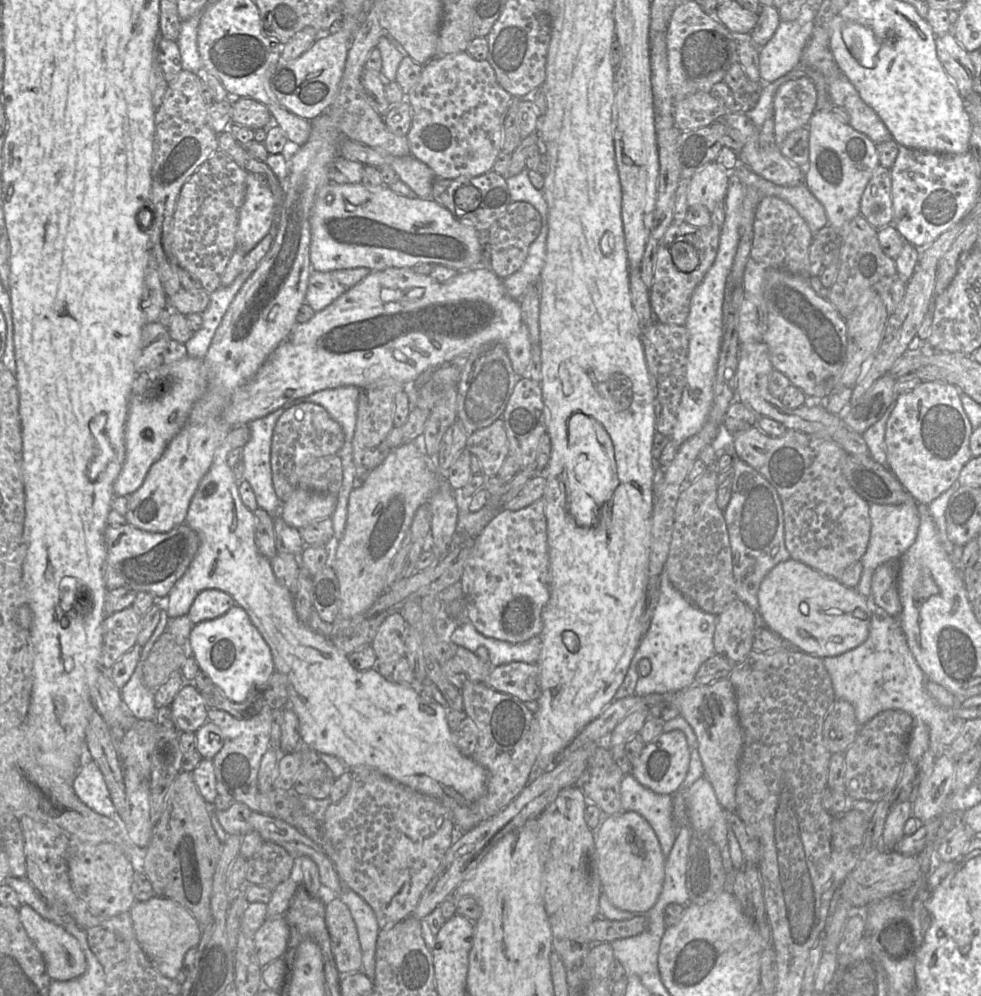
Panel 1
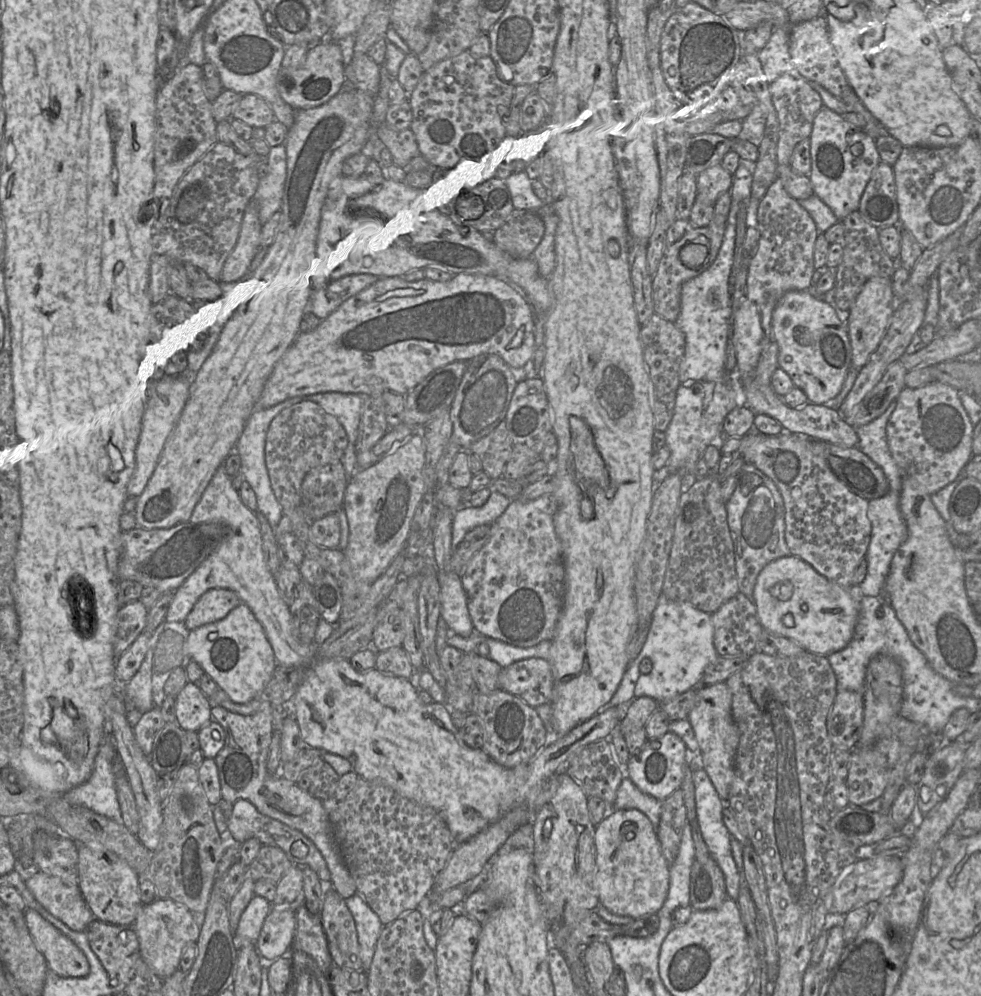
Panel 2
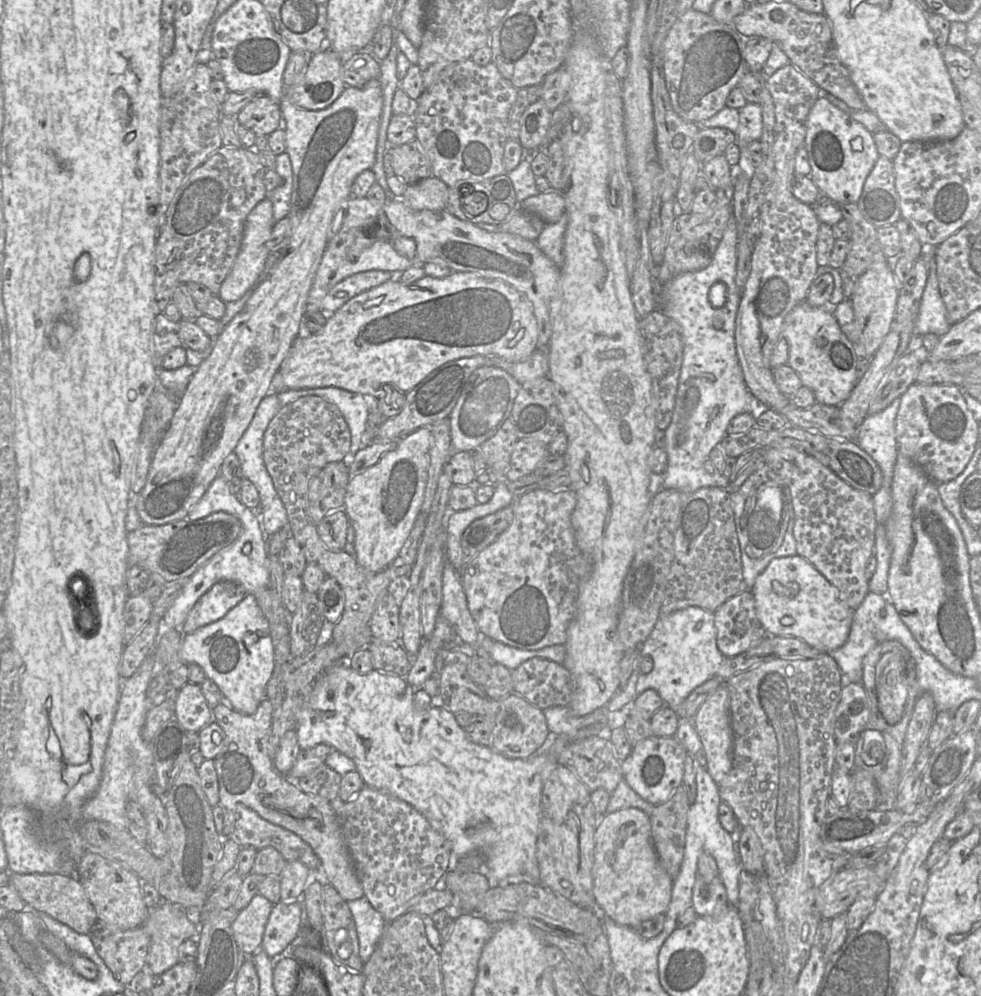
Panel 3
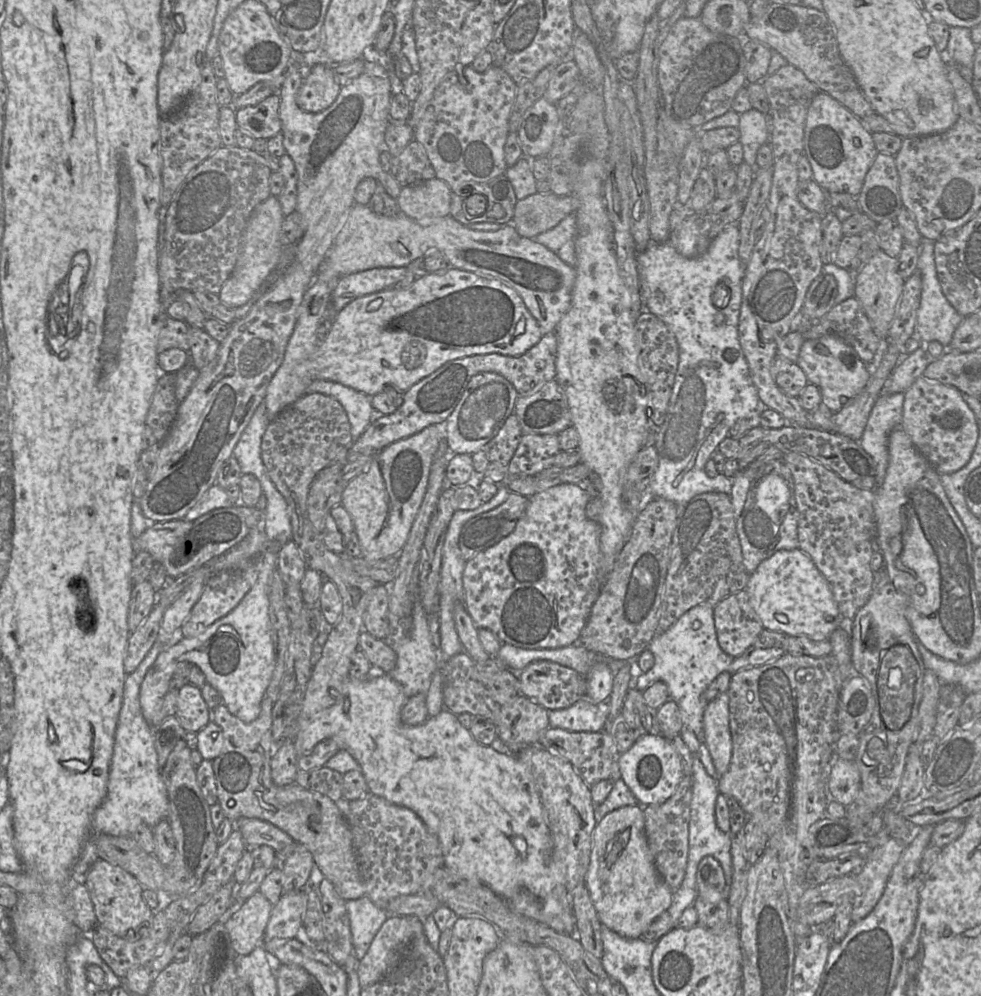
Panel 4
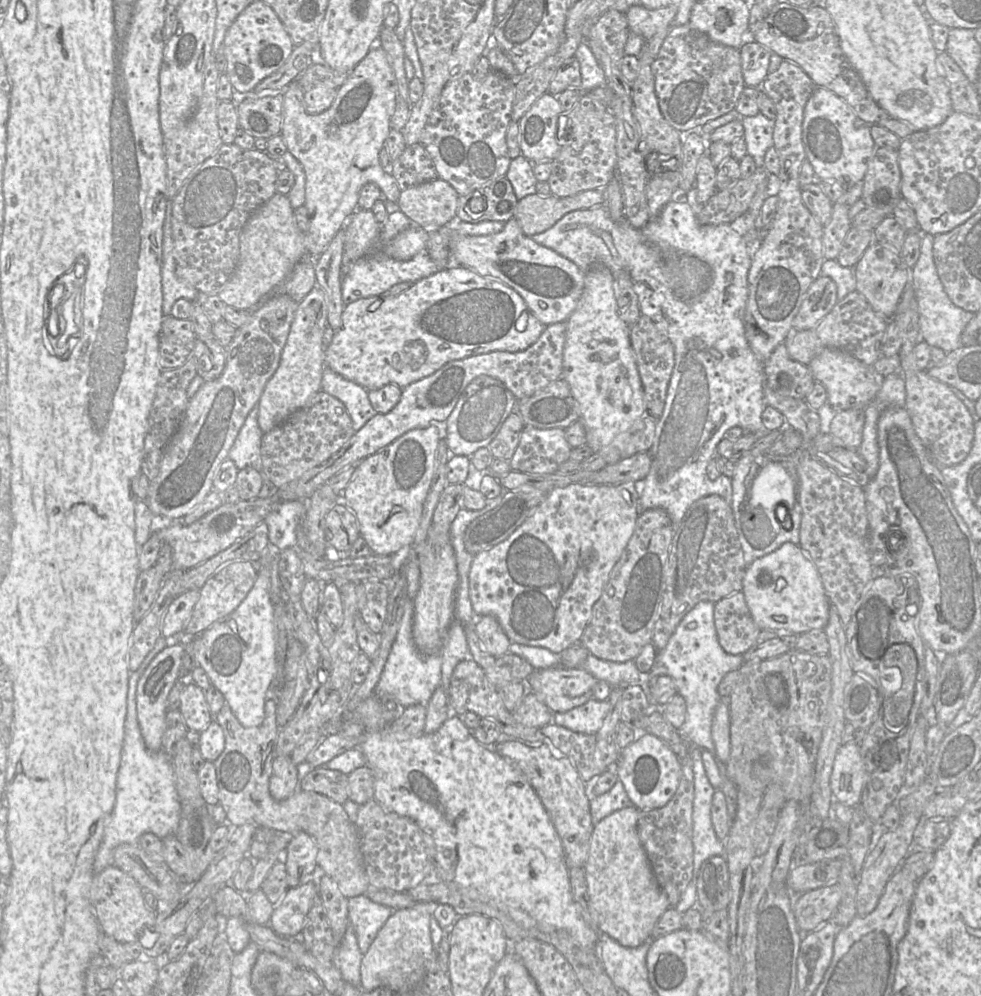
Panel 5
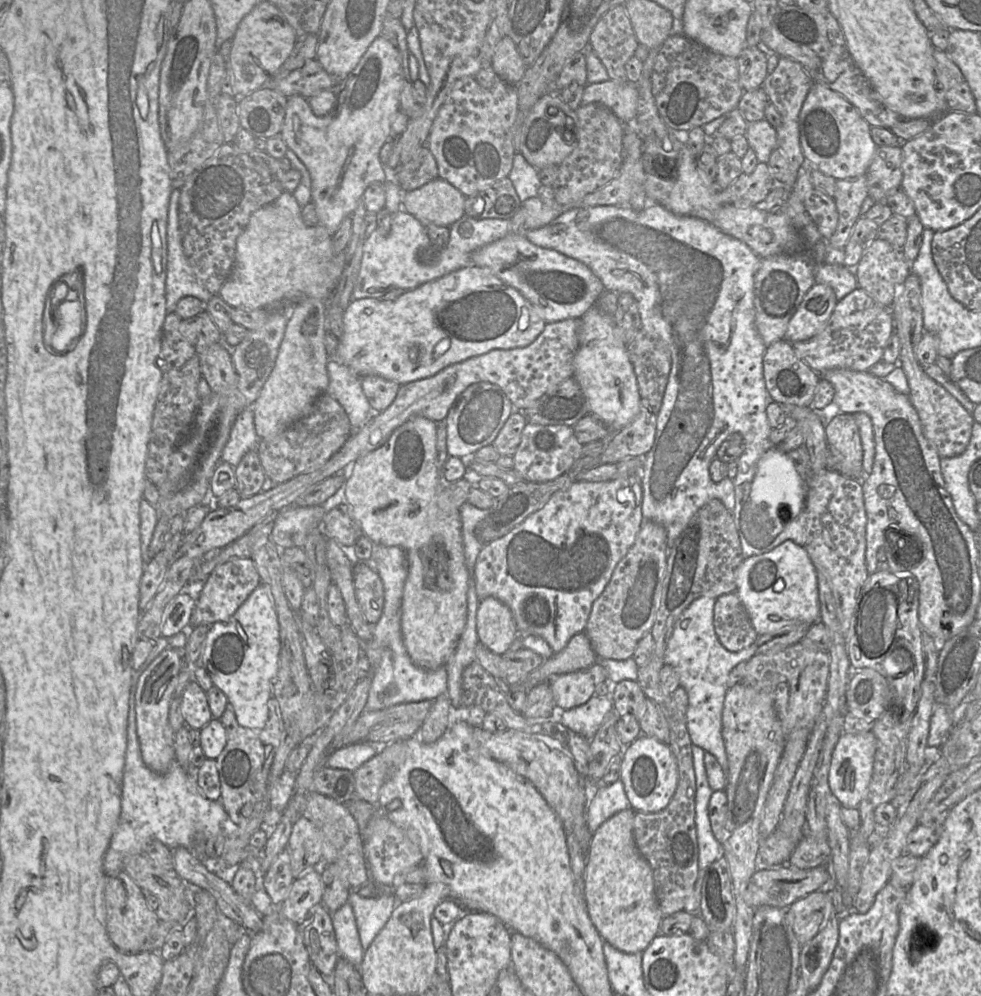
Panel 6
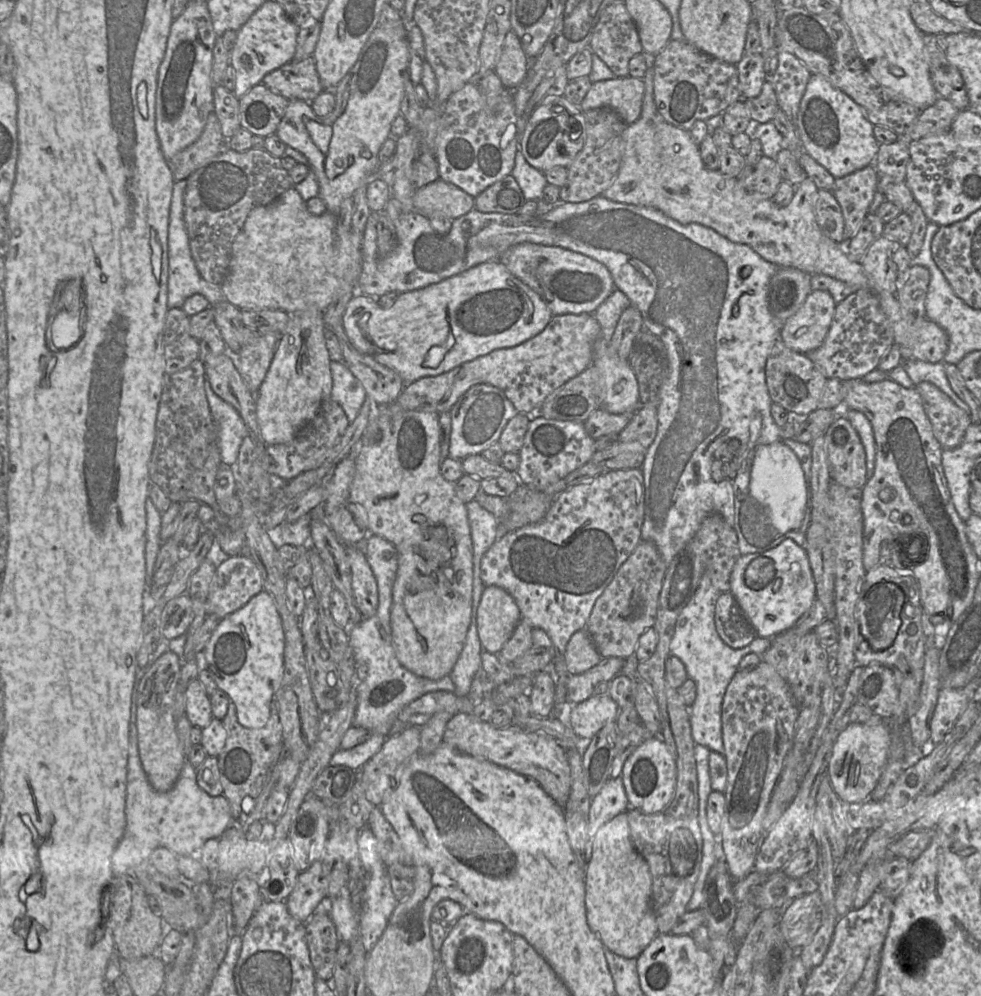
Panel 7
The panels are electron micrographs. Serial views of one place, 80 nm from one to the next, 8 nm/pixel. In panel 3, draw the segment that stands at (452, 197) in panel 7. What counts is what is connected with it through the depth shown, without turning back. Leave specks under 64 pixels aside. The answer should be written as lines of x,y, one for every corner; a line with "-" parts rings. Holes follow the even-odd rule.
432,176
416,184
407,185
402,199
410,208
416,211
445,210
449,187
440,179

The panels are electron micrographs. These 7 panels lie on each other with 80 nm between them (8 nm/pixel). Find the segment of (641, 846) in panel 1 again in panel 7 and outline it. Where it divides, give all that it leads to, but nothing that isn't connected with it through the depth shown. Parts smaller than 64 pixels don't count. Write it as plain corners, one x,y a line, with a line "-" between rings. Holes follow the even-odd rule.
626,812
620,813
597,831
592,839
592,856
585,868
587,922
605,948
632,959
651,943
658,934
651,894
649,866
631,841

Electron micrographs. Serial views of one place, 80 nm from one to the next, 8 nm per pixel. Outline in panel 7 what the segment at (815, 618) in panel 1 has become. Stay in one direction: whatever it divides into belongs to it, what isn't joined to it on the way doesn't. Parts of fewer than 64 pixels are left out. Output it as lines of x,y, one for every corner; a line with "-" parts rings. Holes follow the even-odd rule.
792,539
761,553
741,555
734,564
730,593
757,636
773,638
786,632
816,599
816,583
806,550

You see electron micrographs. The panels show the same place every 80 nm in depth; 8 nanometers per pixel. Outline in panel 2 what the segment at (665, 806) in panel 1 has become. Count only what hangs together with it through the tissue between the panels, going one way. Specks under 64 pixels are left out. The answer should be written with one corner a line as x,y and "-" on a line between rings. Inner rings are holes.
624,776
621,784
617,790
616,800
613,804
614,809
625,810
625,809
637,809
644,813
652,822
653,827
656,828
659,825
661,815
662,801
642,792
628,776

